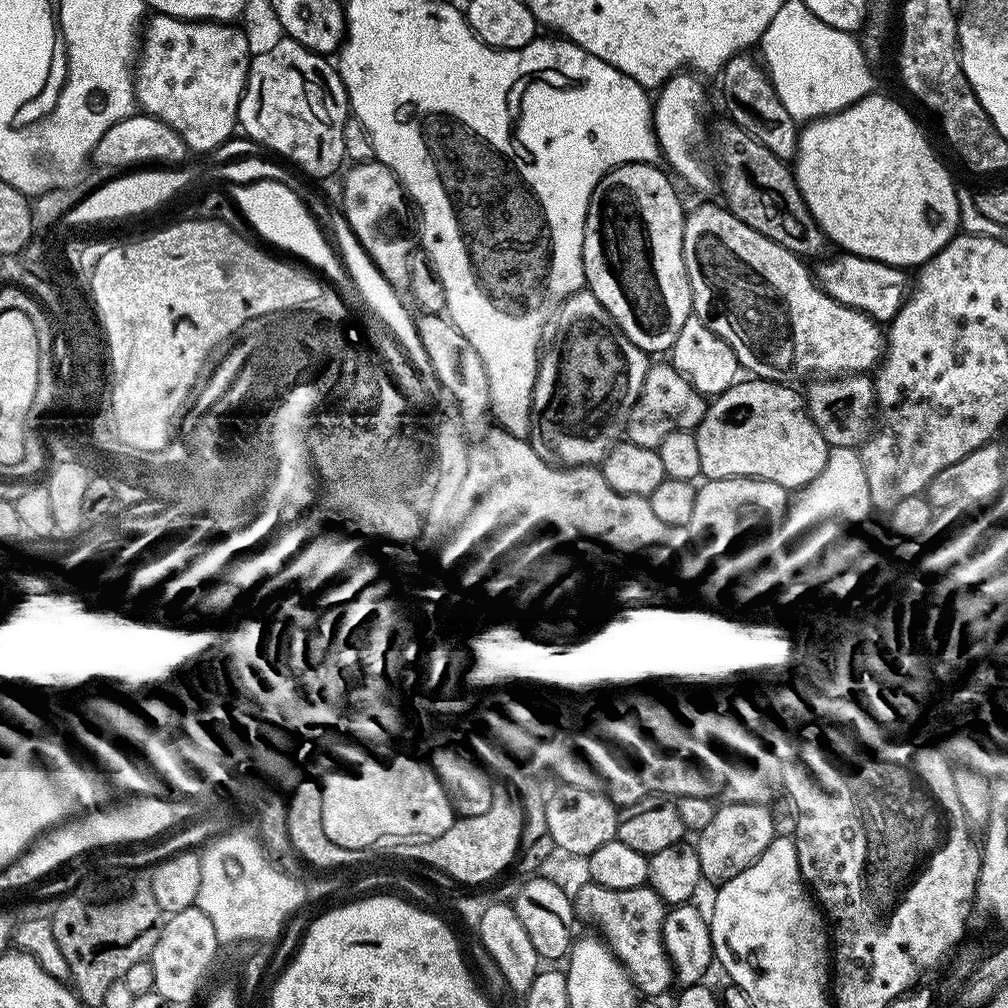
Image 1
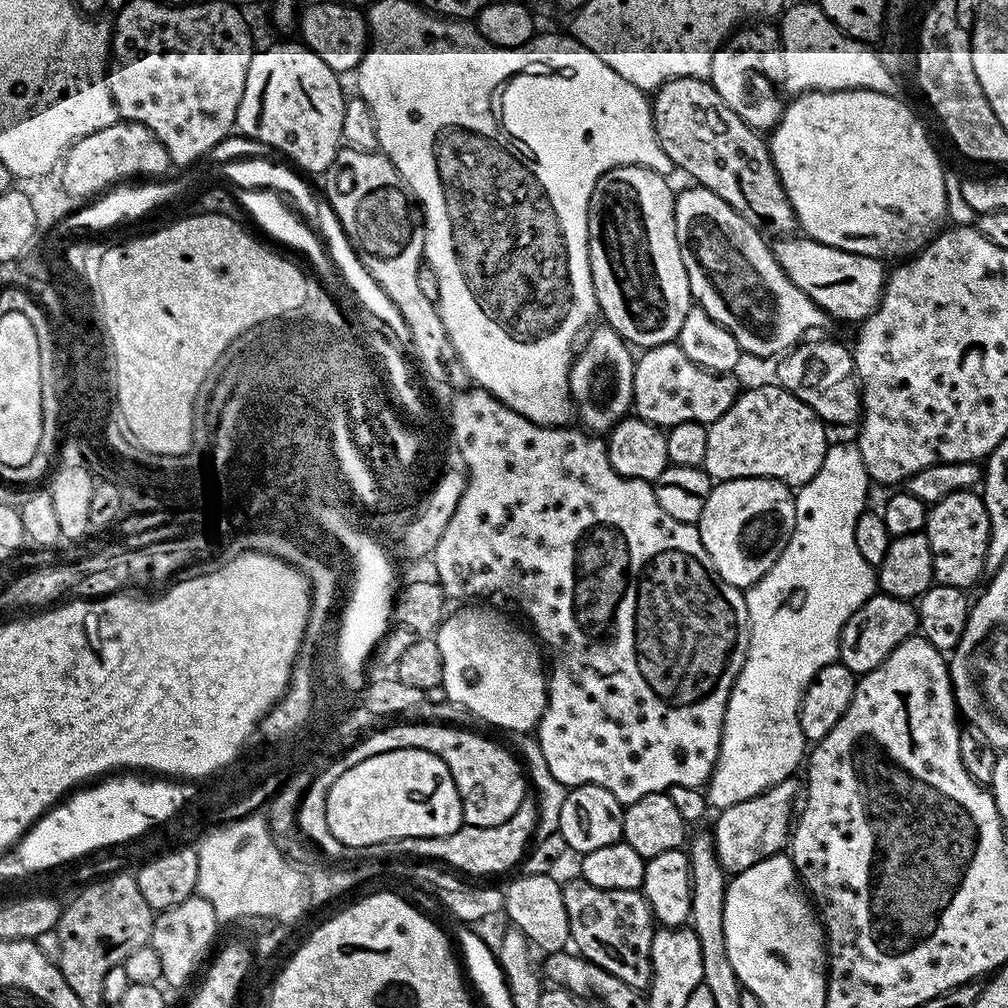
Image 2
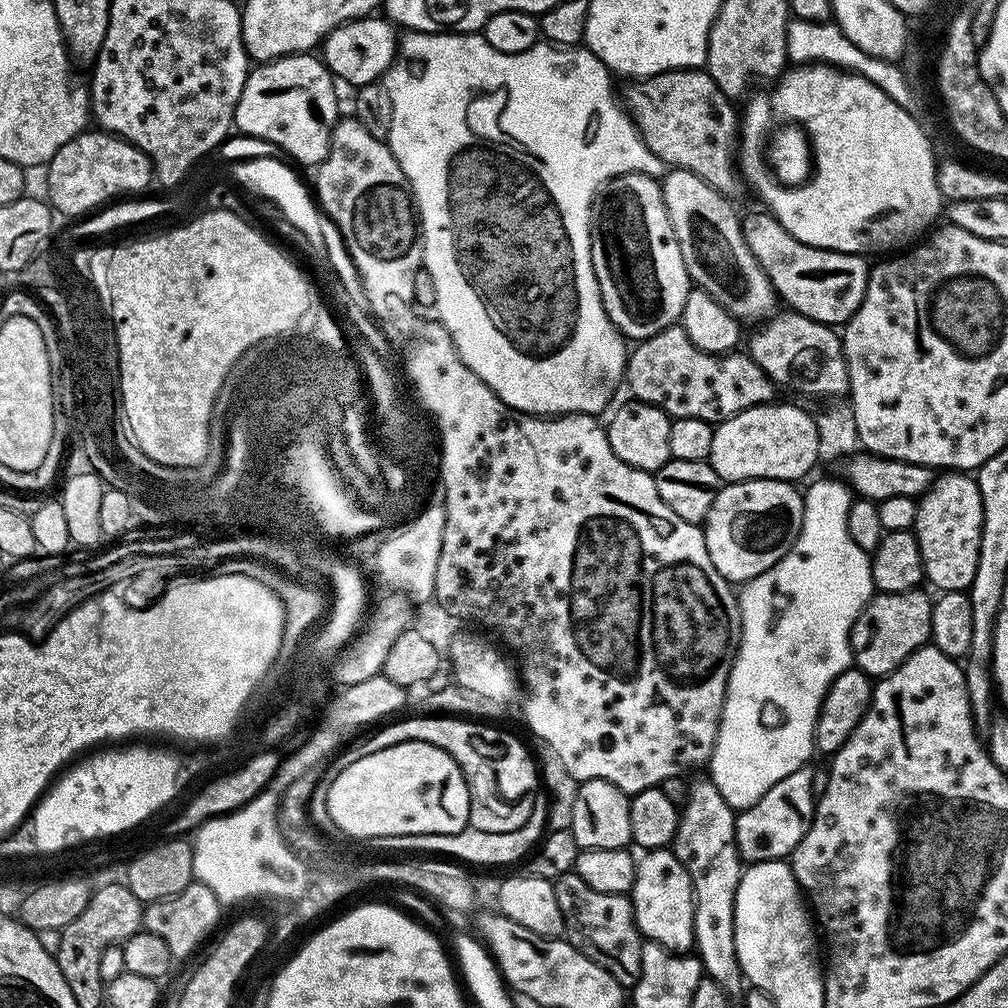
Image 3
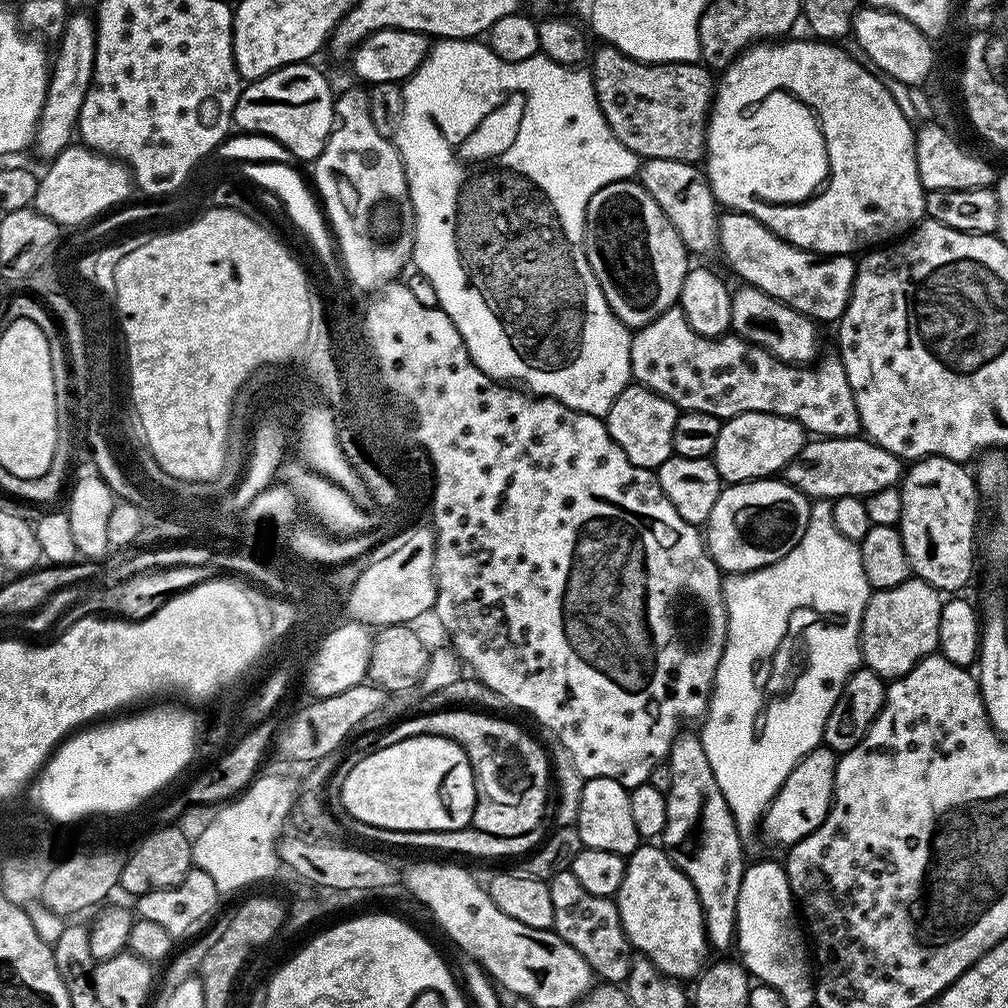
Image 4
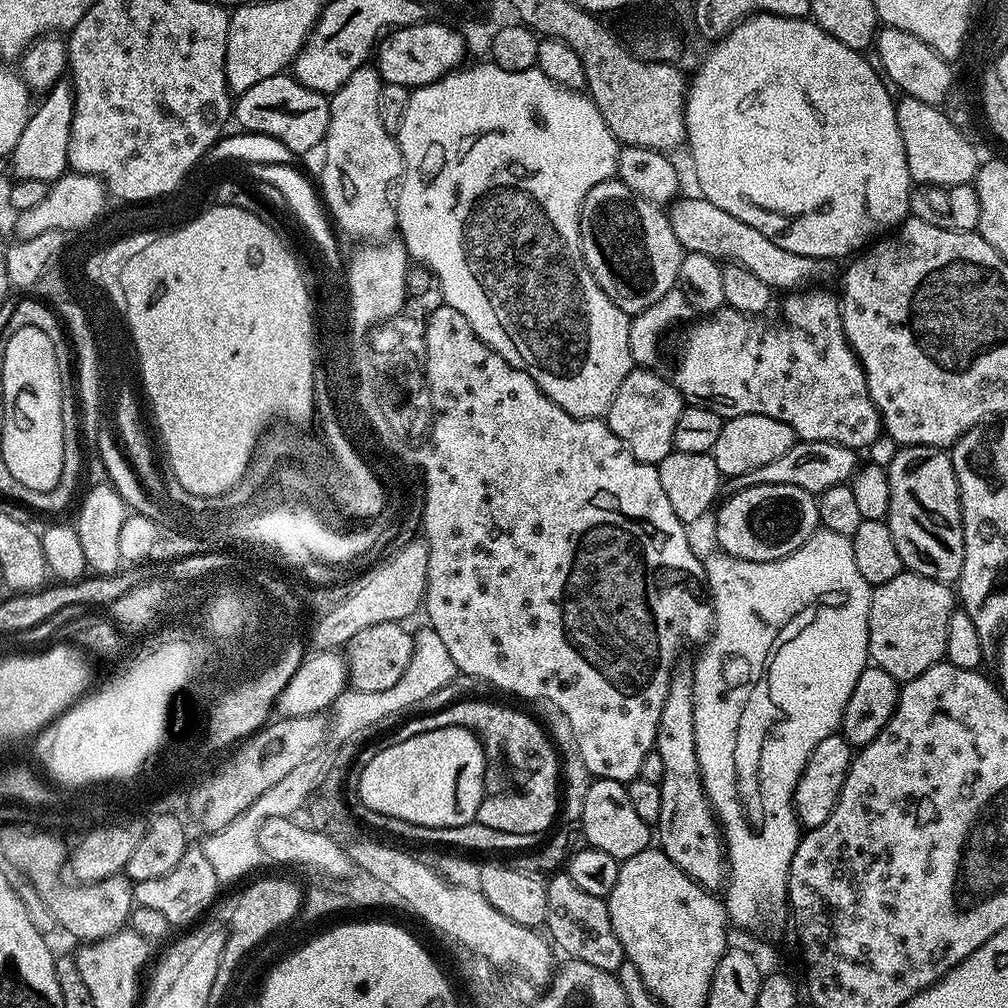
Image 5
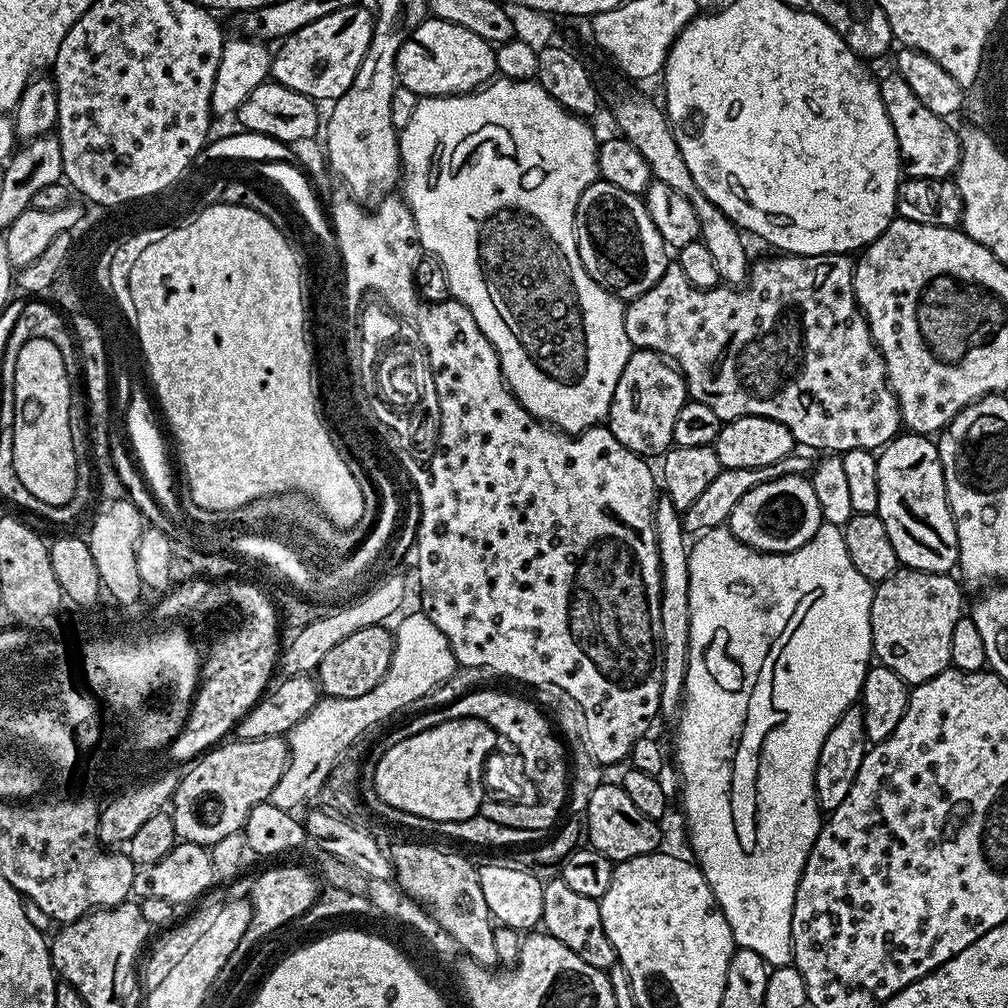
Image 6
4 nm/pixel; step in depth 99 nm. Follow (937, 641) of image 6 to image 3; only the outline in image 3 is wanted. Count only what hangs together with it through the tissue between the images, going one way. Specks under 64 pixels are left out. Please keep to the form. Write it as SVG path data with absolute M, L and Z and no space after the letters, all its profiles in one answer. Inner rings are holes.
M924 590L873 595L852 627L852 659L855 667L861 668L870 678L889 676L894 669L902 666L902 662L906 662L906 658L910 658L910 654L914 654L914 650L925 647L932 638L932 601L933 597L927 596Z

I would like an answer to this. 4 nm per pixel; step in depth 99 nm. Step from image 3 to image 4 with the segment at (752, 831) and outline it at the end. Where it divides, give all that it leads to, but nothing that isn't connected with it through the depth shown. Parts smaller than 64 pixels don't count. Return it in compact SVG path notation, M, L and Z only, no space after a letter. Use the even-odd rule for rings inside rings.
M821 746L810 750L810 754L806 754L806 758L802 758L794 770L790 770L786 782L782 782L778 794L764 811L764 818L758 825L759 831L764 831L770 843L791 846L822 826L832 805L837 759L837 753L831 748Z

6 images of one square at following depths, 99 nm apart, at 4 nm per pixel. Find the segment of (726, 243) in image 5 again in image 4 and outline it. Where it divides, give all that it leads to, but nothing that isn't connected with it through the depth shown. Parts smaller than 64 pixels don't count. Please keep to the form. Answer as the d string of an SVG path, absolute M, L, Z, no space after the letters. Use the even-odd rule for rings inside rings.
M728 210L720 216L719 251L724 251L724 260L737 272L743 283L761 288L766 294L778 298L787 308L798 310L802 315L817 322L823 320L839 321L846 310L848 299L854 286L857 261L851 255L830 256L822 252L810 252L807 248L795 248L781 236L775 236L758 218L745 212Z

